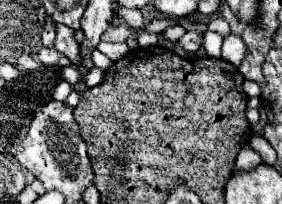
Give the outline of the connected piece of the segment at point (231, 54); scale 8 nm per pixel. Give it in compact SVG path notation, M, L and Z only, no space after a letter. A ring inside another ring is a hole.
M236 34L224 36L221 56L222 59L234 64L234 66L240 66L240 62L242 62L244 56L246 56L246 46L244 46L242 38L236 36Z

